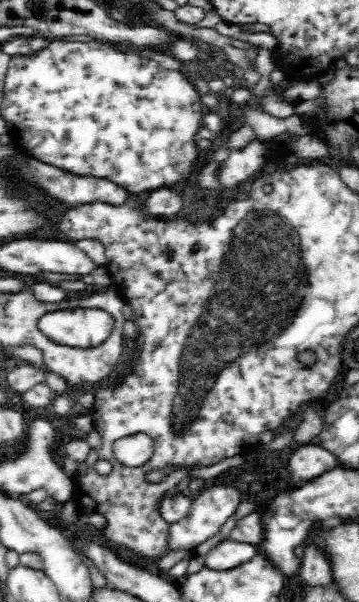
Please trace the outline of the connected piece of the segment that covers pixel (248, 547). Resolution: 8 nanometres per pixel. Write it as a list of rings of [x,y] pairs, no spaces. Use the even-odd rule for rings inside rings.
[[[229,537],[208,551],[204,558],[204,566],[209,566],[213,570],[235,568],[257,556],[257,550],[261,550],[260,546],[237,542]]]

